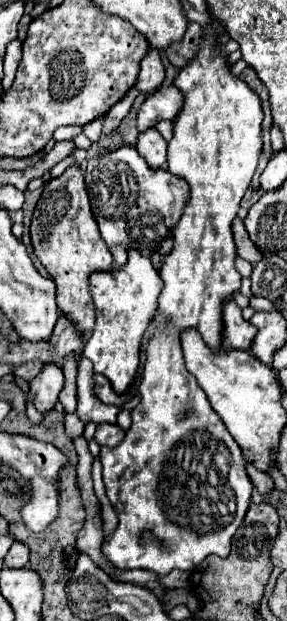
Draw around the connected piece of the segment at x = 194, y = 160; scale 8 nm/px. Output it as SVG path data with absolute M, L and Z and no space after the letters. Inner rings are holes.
M214 20L214 26L206 26L204 28L204 36L202 36L202 50L198 54L198 58L194 58L188 66L184 66L180 70L180 74L176 76L174 84L184 92L186 100L184 100L184 108L182 112L178 114L178 118L174 120L174 136L172 140L168 142L168 172L186 180L188 186L190 186L190 202L186 204L186 210L180 218L180 222L176 224L176 228L172 230L172 236L174 236L174 246L172 246L172 252L166 256L162 268L160 268L160 278L164 282L164 288L160 292L160 298L158 298L158 306L156 306L156 314L152 318L152 326L148 330L148 342L146 342L146 360L144 360L144 370L142 370L142 382L138 386L138 392L140 392L140 404L132 410L132 426L130 430L126 432L124 440L116 446L116 448L102 448L100 452L100 462L102 462L102 476L104 476L104 486L106 486L106 496L110 500L110 504L114 506L116 514L118 514L118 526L116 530L102 542L102 552L104 556L110 560L110 564L118 570L134 570L134 568L142 568L142 570L152 570L160 576L164 574L170 574L170 570L174 568L180 568L180 570L192 570L196 568L206 556L210 554L216 554L216 556L222 556L222 558L228 558L230 554L230 544L232 544L232 536L234 532L238 530L238 526L242 524L244 520L244 514L250 506L250 498L252 498L252 482L248 478L248 472L246 472L246 460L242 458L242 450L238 450L238 444L234 442L234 438L230 436L230 432L226 430L224 422L220 420L220 416L214 412L214 408L210 406L206 394L202 394L202 388L198 386L196 378L186 370L184 366L184 356L182 356L182 344L180 344L180 334L188 328L196 328L202 336L202 340L208 344L208 348L212 352L218 352L220 346L222 346L222 334L224 334L224 320L222 320L222 306L232 300L234 292L240 290L240 280L242 276L238 274L238 270L234 268L234 260L236 260L236 246L234 246L234 238L232 238L232 220L236 218L238 214L238 204L240 204L240 198L244 196L244 192L248 190L250 186L250 180L252 180L252 174L256 170L256 164L258 164L258 156L262 152L262 106L260 106L260 98L254 90L248 88L246 82L242 82L240 78L232 76L230 74L230 64L228 64L228 58L220 56L220 46L222 46L222 34L224 34L224 28ZM144 532L150 532L154 536L154 540L158 542L142 542L142 534Z

